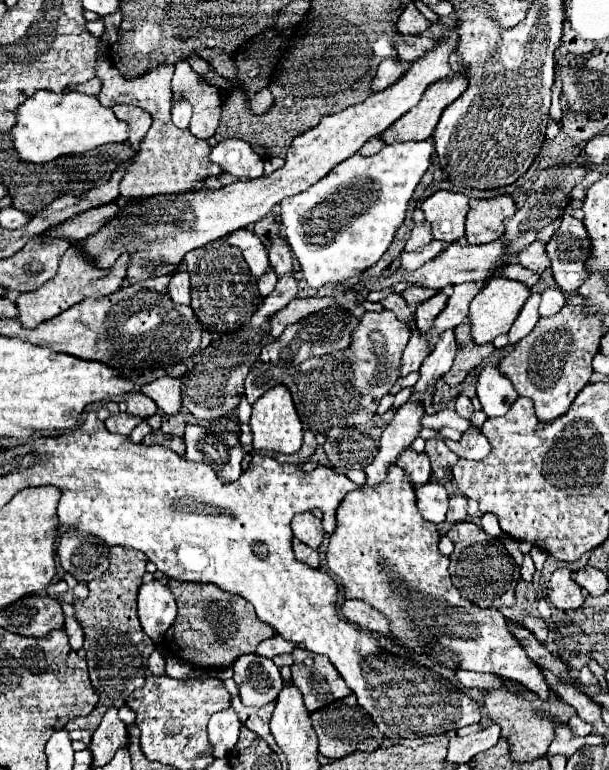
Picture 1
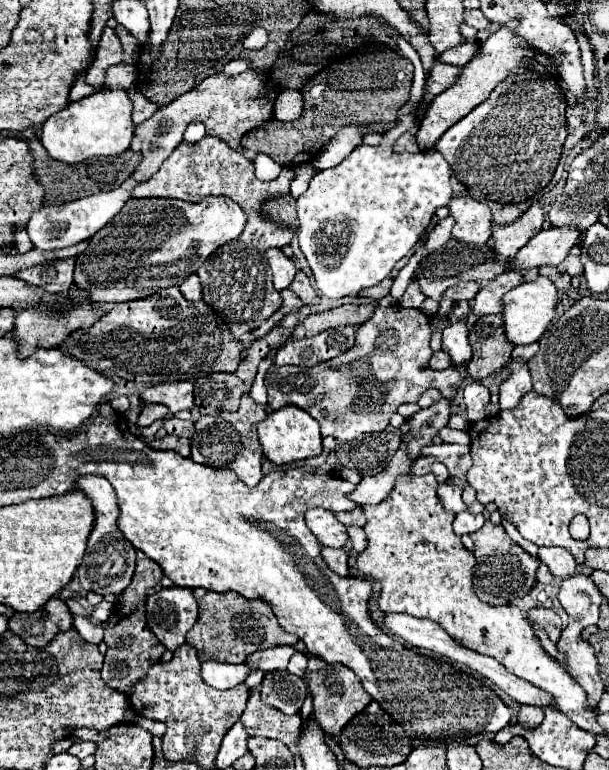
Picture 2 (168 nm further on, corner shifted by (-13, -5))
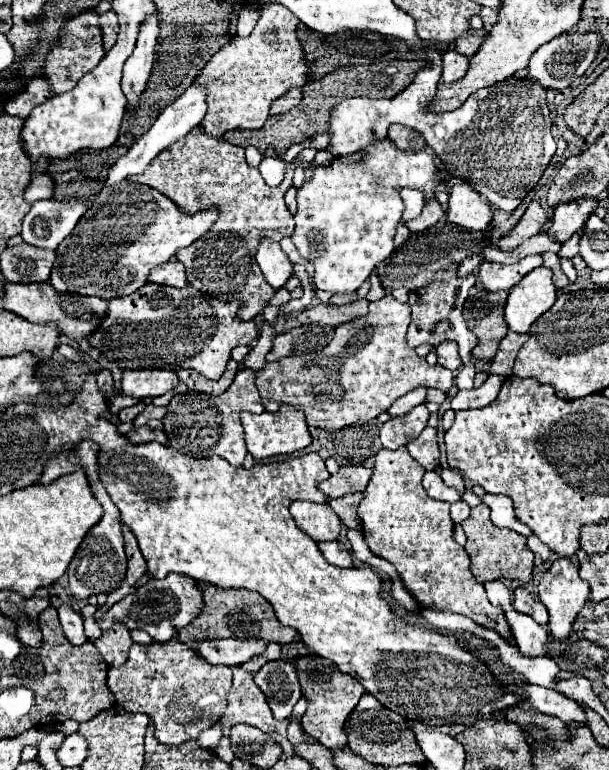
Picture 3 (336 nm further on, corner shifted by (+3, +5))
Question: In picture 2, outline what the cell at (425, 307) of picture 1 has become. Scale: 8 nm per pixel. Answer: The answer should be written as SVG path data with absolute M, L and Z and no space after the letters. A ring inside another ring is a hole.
M464 321L448 325L442 331L442 349L452 357L454 365L468 365L472 359L472 349L468 345L468 329Z

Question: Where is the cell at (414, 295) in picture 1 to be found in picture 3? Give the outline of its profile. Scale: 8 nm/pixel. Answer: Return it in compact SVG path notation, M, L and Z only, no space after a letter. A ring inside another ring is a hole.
M472 255L468 259L464 259L464 263L458 267L458 275L472 275L482 263L482 257L480 255Z

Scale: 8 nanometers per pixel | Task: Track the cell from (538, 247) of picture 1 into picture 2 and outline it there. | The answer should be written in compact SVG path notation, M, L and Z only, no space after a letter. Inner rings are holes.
M574 247L572 251L570 251L570 255L558 265L558 271L560 273L568 273L570 277L574 277L574 275L582 275L582 261L580 261L580 247Z

